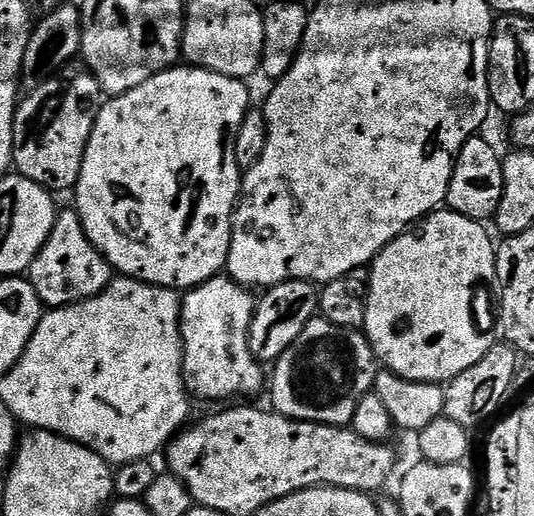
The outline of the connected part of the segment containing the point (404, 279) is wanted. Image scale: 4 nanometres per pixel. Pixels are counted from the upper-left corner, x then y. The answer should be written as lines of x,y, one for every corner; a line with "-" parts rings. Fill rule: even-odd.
440,208
433,214
428,214
422,222
411,227
404,232
400,238
395,238
390,244
379,253
375,261
369,266
369,281
367,284
367,311
361,330
367,335
367,341
371,343
371,349
375,351
375,357
386,369
400,374
403,378
408,378
414,382
438,382
446,384
452,382
465,368
473,368
485,352
493,345
492,339
487,339
479,331
479,326
475,323
475,289
482,282
492,281
495,278
495,256
497,253
496,243
491,243
491,238
487,235
488,227
481,222
474,222
472,218
466,218
458,214
456,210
450,208

